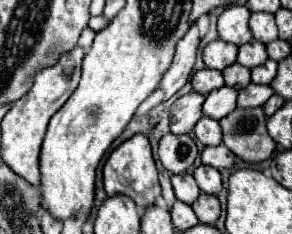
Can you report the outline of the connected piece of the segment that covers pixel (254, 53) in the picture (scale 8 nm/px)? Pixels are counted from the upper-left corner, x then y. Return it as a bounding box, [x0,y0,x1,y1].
[238,41,268,69]

